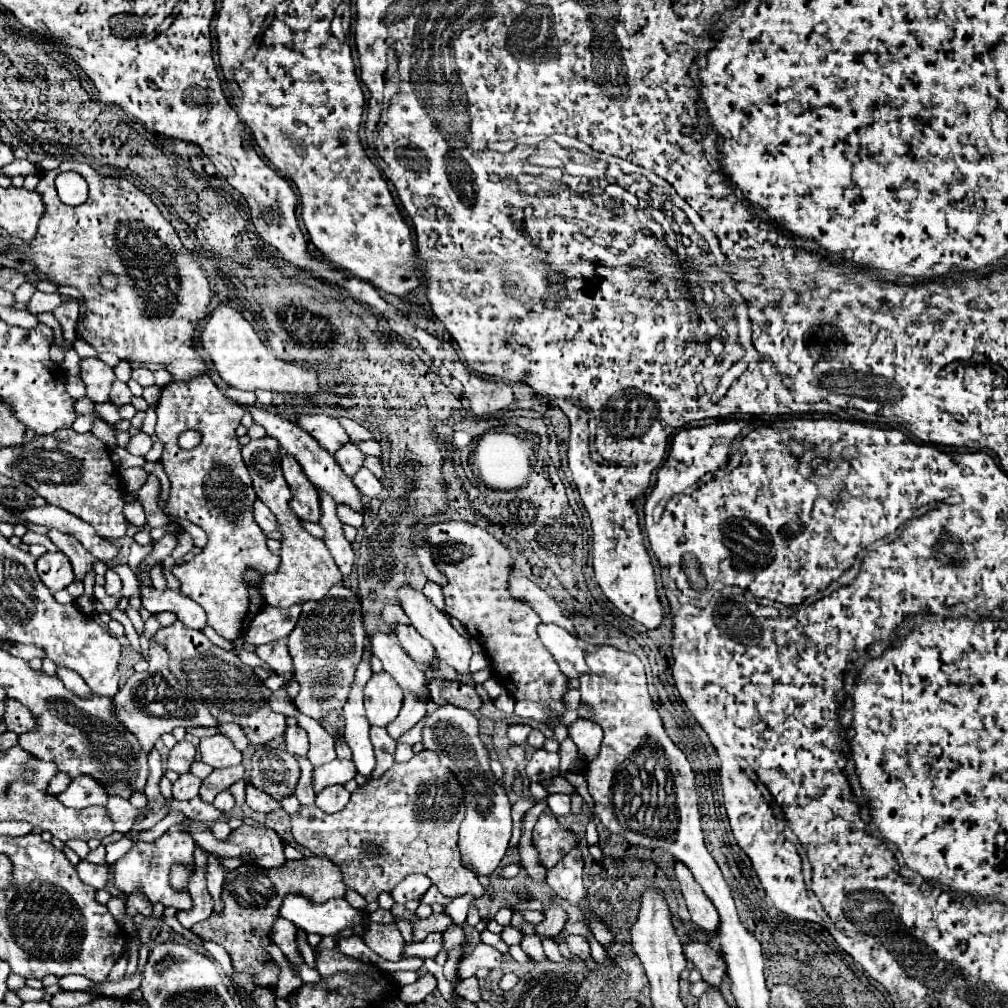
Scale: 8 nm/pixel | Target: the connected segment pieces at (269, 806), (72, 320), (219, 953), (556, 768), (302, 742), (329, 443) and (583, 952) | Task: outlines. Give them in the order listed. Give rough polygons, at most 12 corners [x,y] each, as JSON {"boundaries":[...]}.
{"boundaries":[[[250,784],[246,804],[256,812],[272,812],[282,806]],[[64,302],[54,310],[62,336],[70,344],[76,340],[80,306]],[[202,941],[205,950],[225,971],[234,988],[231,957],[212,941]],[[544,748],[526,762],[526,776],[542,782],[560,774],[560,756]],[[288,726],[284,750],[296,756],[308,752],[306,730]],[[302,414],[302,426],[330,454],[348,442],[336,418]],[[568,936],[572,956],[582,958],[588,970],[596,970],[590,946],[584,936]]]}

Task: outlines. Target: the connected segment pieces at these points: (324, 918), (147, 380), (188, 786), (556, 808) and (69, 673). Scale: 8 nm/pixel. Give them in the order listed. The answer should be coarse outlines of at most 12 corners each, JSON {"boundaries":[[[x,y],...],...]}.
{"boundaries":[[[284,898],[278,914],[308,934],[362,930],[368,914],[344,898]],[[138,366],[132,378],[140,386],[154,386],[154,374]],[[184,774],[174,782],[174,800],[198,796],[200,778]],[[550,794],[546,802],[554,814],[570,812],[568,794]],[[58,666],[56,674],[70,692],[90,696],[74,670]]]}

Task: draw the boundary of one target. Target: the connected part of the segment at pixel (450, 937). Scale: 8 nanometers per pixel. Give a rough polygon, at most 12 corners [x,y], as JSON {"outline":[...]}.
{"outline":[[454,924],[442,936],[442,950],[450,952],[464,938],[462,926]]}

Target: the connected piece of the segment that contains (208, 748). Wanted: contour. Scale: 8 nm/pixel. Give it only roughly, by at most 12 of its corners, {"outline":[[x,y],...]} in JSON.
{"outline":[[222,734],[202,738],[202,762],[238,766],[242,754]]}

